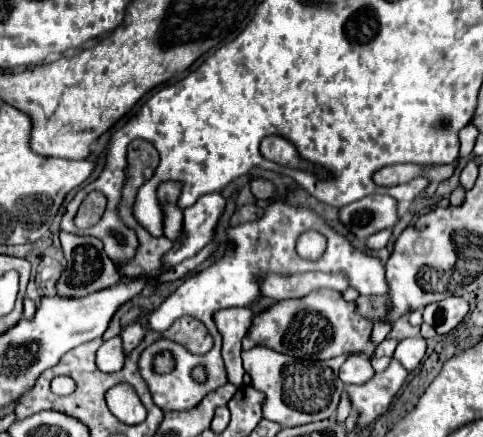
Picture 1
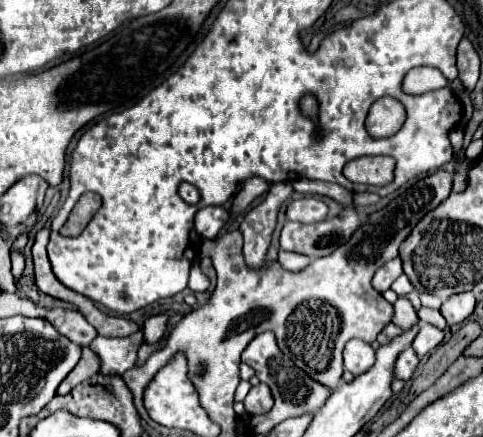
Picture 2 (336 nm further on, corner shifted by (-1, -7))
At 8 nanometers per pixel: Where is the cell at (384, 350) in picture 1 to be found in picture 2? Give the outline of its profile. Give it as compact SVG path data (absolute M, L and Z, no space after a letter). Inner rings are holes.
M387 323L383 329L381 329L381 333L377 335L377 343L379 345L383 345L383 343L387 343L387 339L393 339L395 335L401 335L401 327L397 327L395 323Z

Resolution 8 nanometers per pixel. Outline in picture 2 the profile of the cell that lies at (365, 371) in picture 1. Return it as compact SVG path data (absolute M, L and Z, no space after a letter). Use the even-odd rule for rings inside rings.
M351 339L345 345L343 351L343 361L345 361L345 369L349 369L353 375L361 375L367 369L373 367L375 363L375 349L359 339Z

